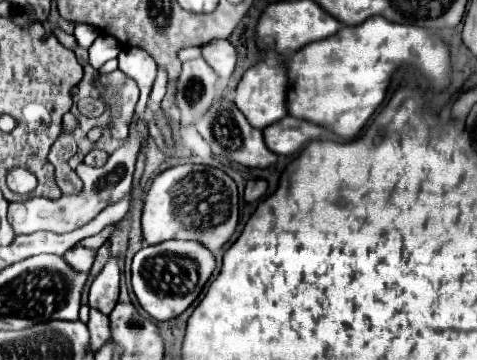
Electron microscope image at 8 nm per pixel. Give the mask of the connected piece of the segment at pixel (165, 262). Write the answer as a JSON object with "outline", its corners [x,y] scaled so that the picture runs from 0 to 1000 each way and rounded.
{"outline":[[[363,664],[363,669],[342,669],[333,681],[308,681],[283,703],[279,731],[275,731],[275,792],[279,792],[279,814],[291,836],[291,847],[325,892],[354,892],[363,881],[375,881],[417,825],[417,814],[430,797],[434,775],[442,769],[447,747],[451,747],[451,714],[421,675]]]}

